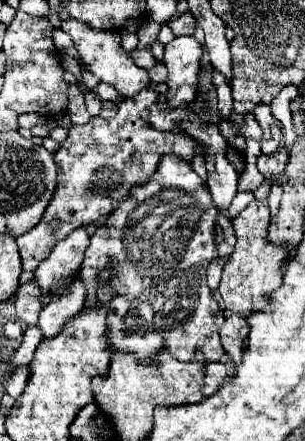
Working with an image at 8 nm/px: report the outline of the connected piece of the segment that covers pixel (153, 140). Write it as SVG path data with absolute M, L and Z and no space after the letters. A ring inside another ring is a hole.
M147 87L139 95L125 99L119 105L119 113L113 119L93 117L85 125L75 125L69 137L63 141L61 149L55 153L55 163L59 167L57 191L39 221L29 233L17 237L23 271L33 271L59 243L77 227L97 225L105 215L111 215L117 205L129 195L131 187L145 181L155 173L159 157L163 153L175 151L179 157L191 161L195 151L203 151L191 137L177 133L161 133L147 125L149 105L157 101L153 87Z

